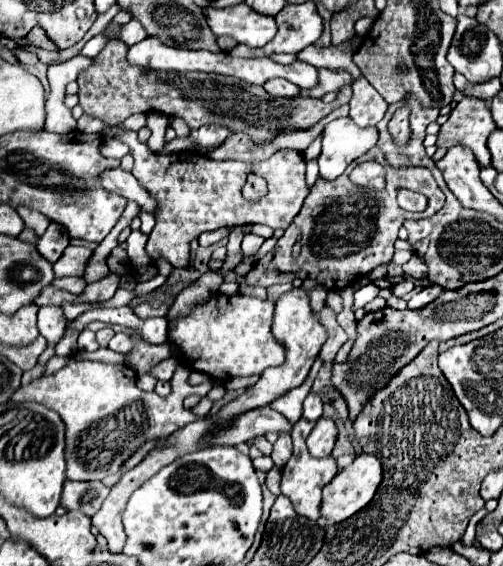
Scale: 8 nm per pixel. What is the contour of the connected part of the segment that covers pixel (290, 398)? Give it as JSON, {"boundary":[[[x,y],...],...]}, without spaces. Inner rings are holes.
{"boundary":[[[318,357],[316,363],[314,363],[314,367],[312,367],[312,371],[310,371],[310,375],[308,375],[308,379],[306,379],[300,387],[290,389],[288,393],[284,393],[284,395],[278,397],[276,401],[272,401],[270,407],[272,407],[274,411],[282,413],[282,415],[284,415],[286,419],[290,419],[292,423],[296,423],[296,421],[302,417],[302,401],[304,401],[304,397],[308,395],[308,391],[310,391],[310,387],[312,387],[312,381],[314,381],[314,377],[316,377],[316,373],[318,373],[318,369],[320,369],[320,365],[322,365],[322,361],[320,361],[320,357]]]}

